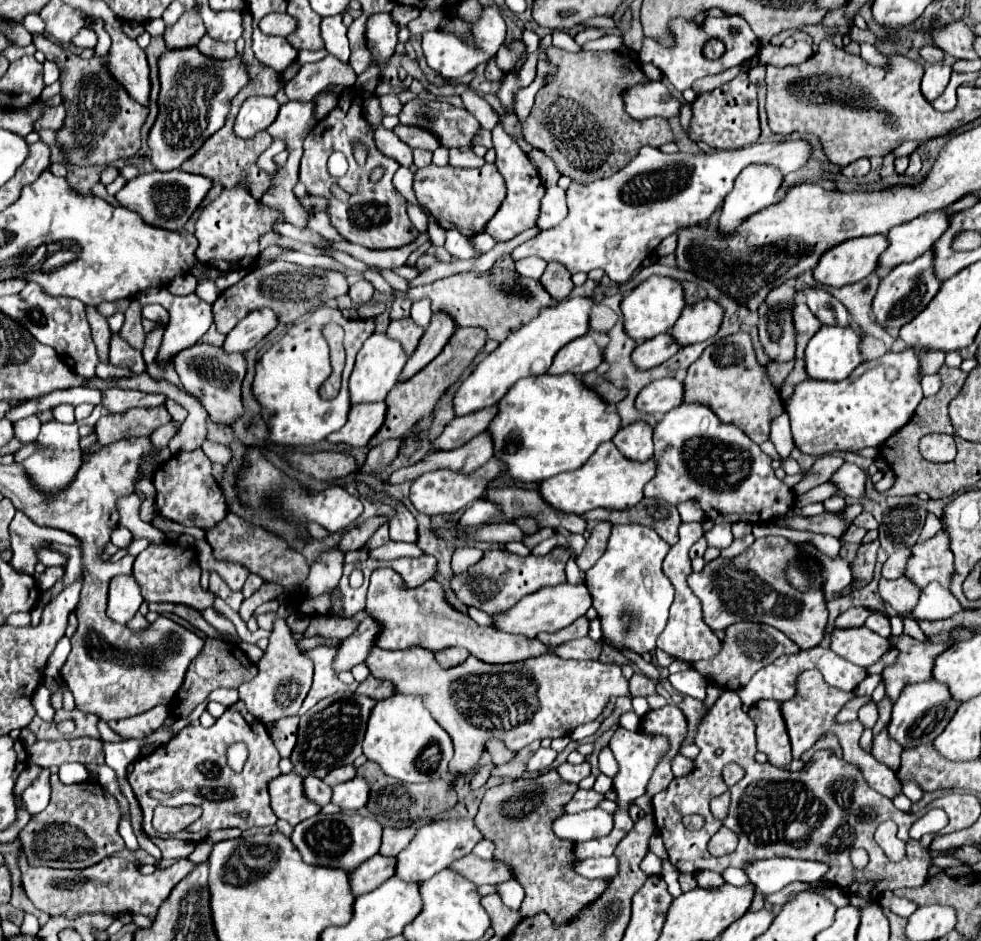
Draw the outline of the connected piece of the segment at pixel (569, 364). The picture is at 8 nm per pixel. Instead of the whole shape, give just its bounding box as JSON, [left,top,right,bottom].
[548,334,602,374]

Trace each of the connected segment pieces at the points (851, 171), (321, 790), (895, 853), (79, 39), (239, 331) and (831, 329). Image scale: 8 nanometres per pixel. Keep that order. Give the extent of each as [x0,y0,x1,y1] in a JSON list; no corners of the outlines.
[[842,160,870,176],[302,776,332,806],[876,822,906,862],[72,26,96,48],[222,308,278,354],[806,326,862,382]]

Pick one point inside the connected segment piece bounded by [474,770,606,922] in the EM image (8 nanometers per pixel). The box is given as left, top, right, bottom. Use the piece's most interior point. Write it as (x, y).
(516, 816)

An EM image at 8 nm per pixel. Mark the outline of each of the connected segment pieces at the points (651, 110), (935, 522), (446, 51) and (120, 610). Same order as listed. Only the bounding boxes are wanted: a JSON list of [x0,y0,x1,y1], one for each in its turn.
[[622,80,680,120],[917,513,942,543],[422,6,506,78],[108,576,142,624]]

